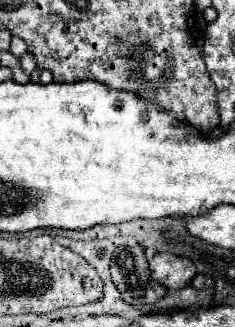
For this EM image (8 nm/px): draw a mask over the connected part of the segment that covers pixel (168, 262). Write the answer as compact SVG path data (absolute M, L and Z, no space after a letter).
M169 252L155 254L149 260L149 268L151 268L153 278L169 290L185 288L187 284L191 284L193 276L197 274L195 264L189 258L181 258L181 256L169 254Z

